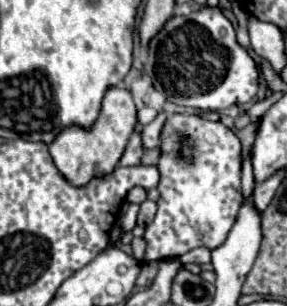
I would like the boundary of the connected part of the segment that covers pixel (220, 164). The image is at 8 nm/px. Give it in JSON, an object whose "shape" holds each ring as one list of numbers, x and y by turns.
{"shape":[[173,114,163,128,161,134,161,158,157,164,161,172,161,180,157,190,161,198,157,202,155,220,145,228,147,252,145,262,163,260,163,258,179,258,181,254,205,246,215,250,227,240,231,226,239,214,241,206,241,142,231,128,221,122,209,122,195,114]]}

